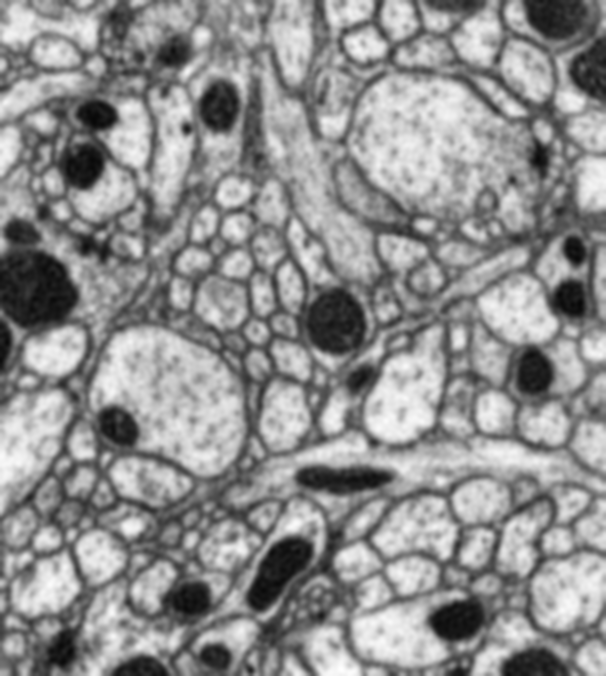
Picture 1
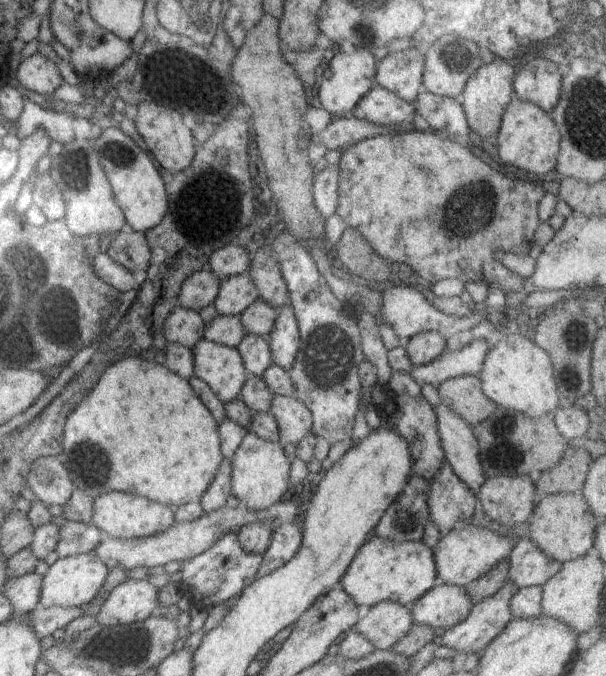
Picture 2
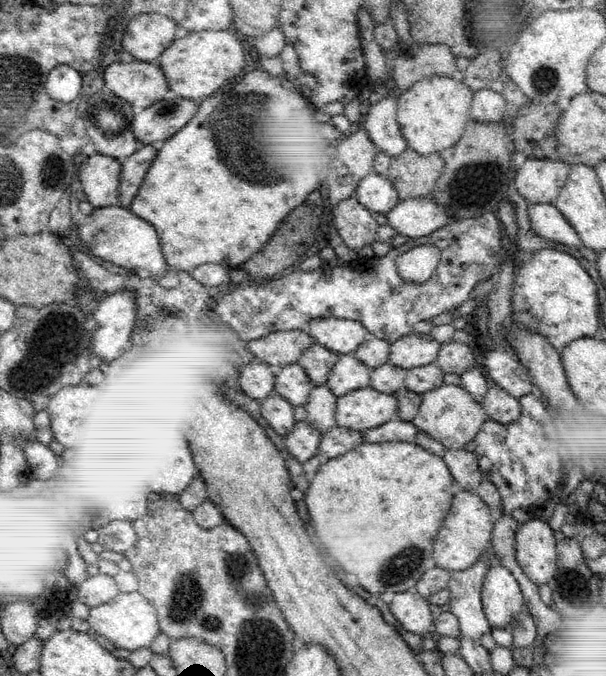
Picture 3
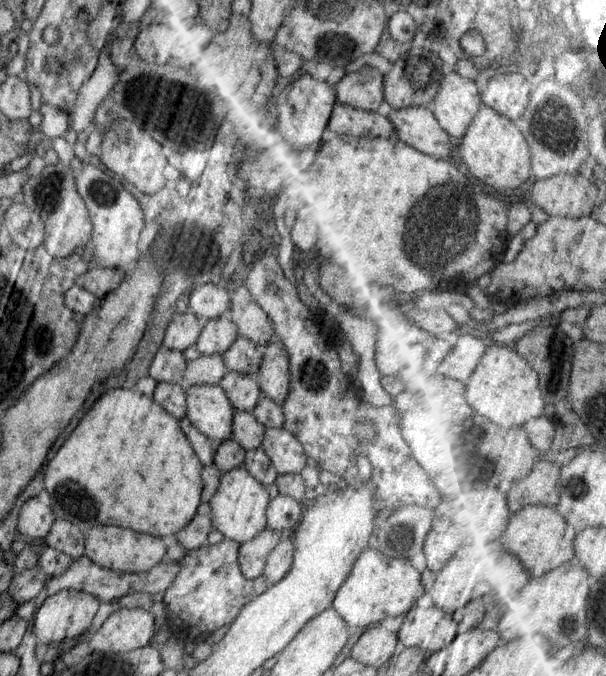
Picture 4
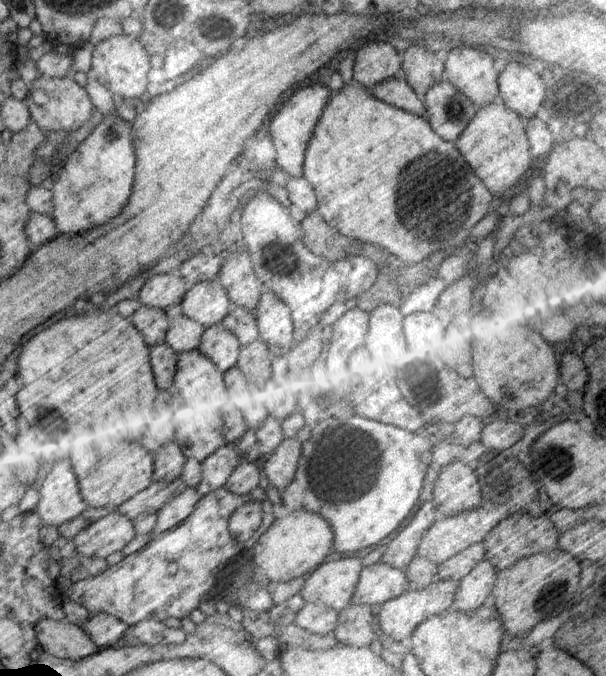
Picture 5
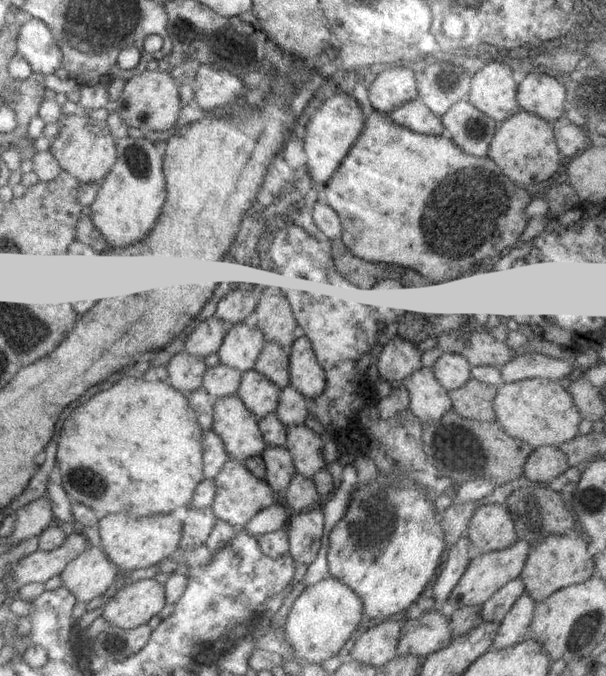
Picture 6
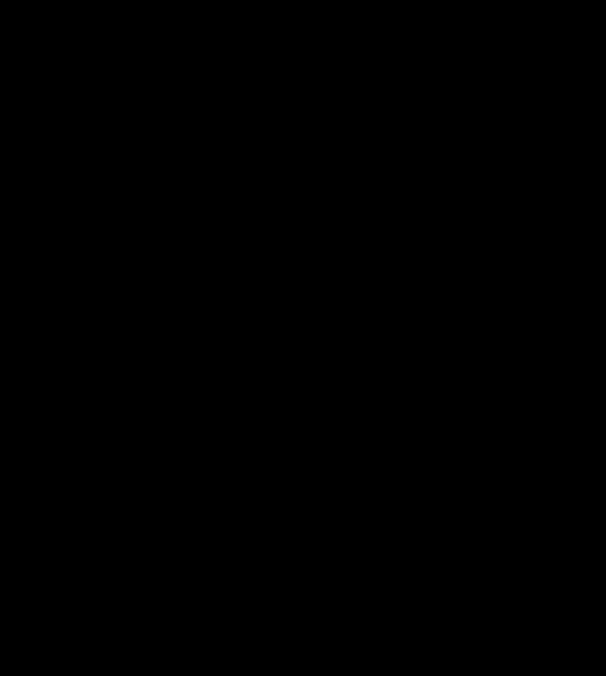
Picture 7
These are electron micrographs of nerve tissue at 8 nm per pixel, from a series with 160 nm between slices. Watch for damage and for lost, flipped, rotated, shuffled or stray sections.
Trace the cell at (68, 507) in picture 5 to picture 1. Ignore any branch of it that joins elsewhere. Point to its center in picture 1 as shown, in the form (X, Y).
(100, 557)

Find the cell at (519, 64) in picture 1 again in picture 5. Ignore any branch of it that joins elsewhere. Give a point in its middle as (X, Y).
(495, 142)

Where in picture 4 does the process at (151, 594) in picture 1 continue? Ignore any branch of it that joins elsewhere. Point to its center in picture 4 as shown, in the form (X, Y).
(126, 630)

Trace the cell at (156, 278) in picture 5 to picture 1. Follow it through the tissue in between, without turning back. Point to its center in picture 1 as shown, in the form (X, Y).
(204, 225)

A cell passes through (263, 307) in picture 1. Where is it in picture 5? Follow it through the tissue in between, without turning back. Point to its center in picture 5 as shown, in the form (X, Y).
(219, 343)

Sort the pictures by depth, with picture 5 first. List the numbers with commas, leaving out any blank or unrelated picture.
5, 6, 3, 4, 2, 1

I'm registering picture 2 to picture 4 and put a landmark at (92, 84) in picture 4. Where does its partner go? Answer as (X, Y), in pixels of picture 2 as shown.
(119, 52)

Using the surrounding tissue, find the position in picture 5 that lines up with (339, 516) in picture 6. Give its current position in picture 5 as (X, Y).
(310, 456)

